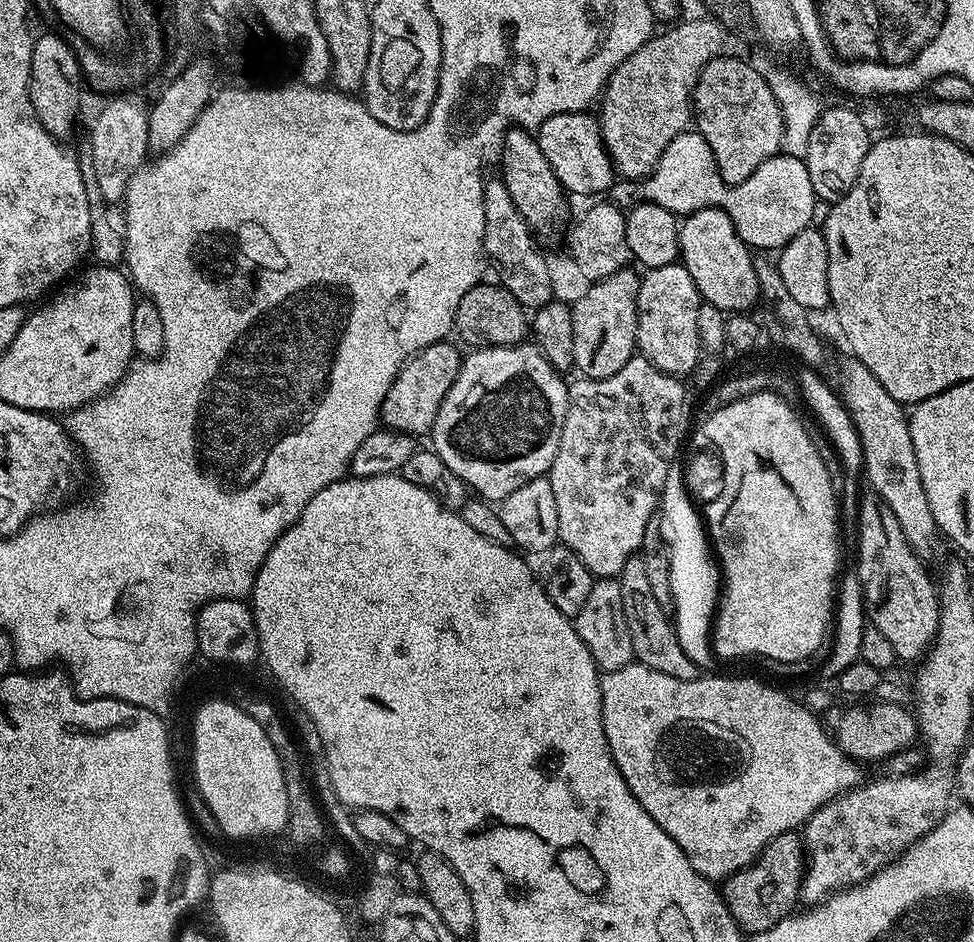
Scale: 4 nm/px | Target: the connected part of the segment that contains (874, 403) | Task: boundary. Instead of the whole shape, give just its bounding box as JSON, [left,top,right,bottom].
[838,358,938,562]

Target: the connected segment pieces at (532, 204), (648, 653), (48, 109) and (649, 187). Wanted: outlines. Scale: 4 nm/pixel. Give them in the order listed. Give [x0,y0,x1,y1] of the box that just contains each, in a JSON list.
[[498,126,568,233],[618,555,702,680],[28,30,82,141],[610,130,818,252]]

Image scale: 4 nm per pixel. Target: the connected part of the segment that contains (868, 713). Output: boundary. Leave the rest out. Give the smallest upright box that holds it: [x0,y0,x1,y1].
[834,702,918,765]

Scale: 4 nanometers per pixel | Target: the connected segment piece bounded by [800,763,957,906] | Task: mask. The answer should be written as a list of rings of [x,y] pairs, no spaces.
[[[951,763],[949,764],[932,764],[927,765],[926,770],[919,770],[911,772],[907,776],[892,776],[885,775],[885,780],[872,780],[868,785],[849,788],[848,791],[843,792],[841,796],[836,796],[828,804],[823,804],[811,818],[808,823],[802,828],[802,844],[806,849],[806,875],[800,884],[800,900],[805,905],[811,906],[818,904],[822,900],[827,900],[829,896],[842,892],[846,888],[853,888],[856,884],[861,884],[863,880],[868,880],[876,872],[880,872],[887,864],[892,864],[895,860],[900,859],[900,855],[906,851],[914,842],[918,842],[930,830],[934,830],[934,826],[940,823],[940,819],[945,816],[950,810],[948,804],[954,800],[954,793],[957,791],[956,787],[956,769]]]

